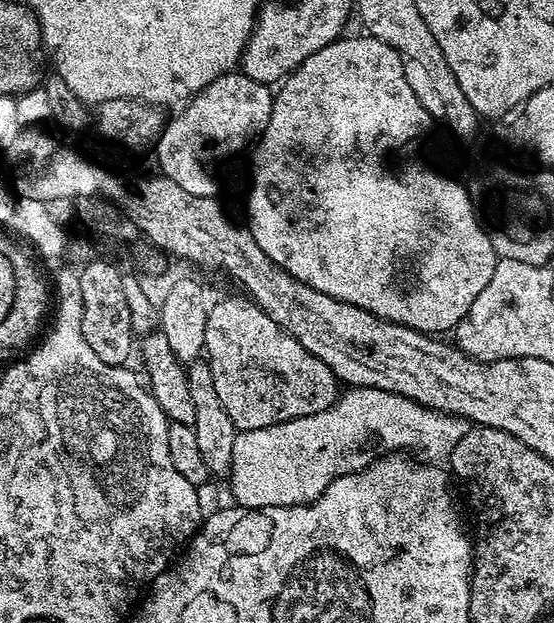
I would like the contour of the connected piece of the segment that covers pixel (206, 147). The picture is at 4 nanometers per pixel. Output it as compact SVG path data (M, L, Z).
M241 72L222 74L182 107L183 114L166 123L153 146L153 155L159 161L158 173L193 196L219 198L227 161L247 145L248 149L263 133L274 103L268 83L253 80Z

